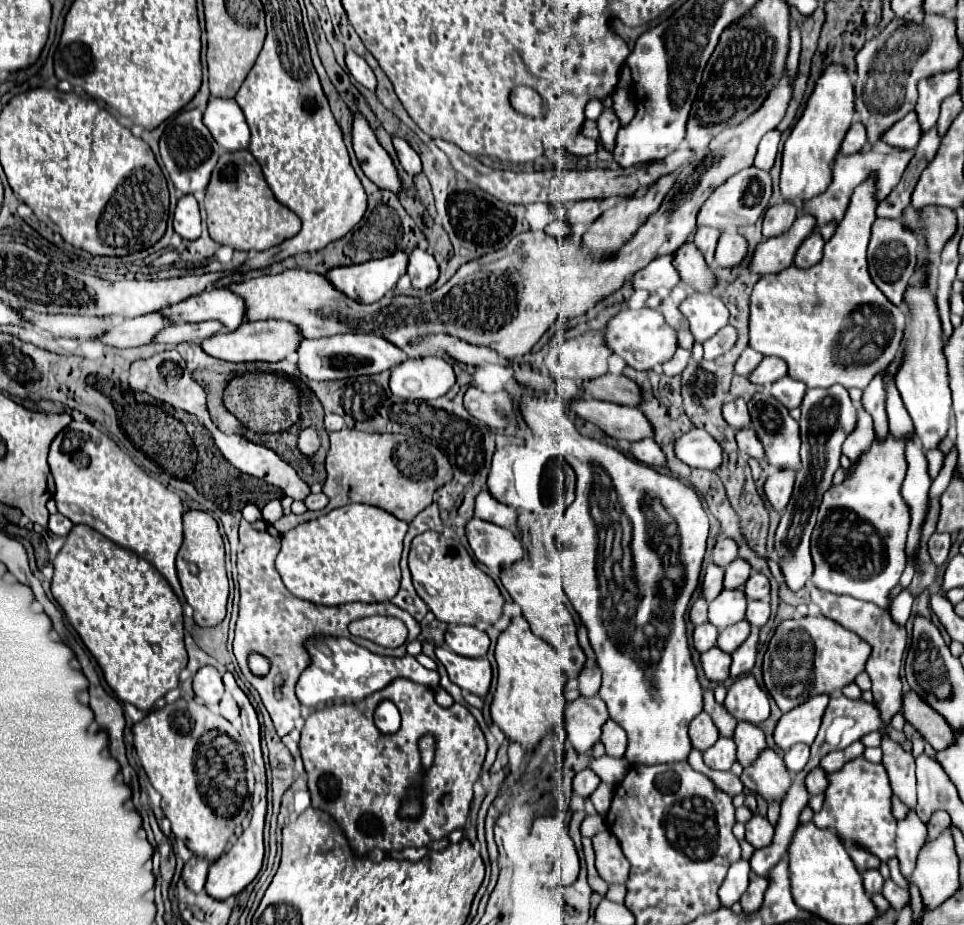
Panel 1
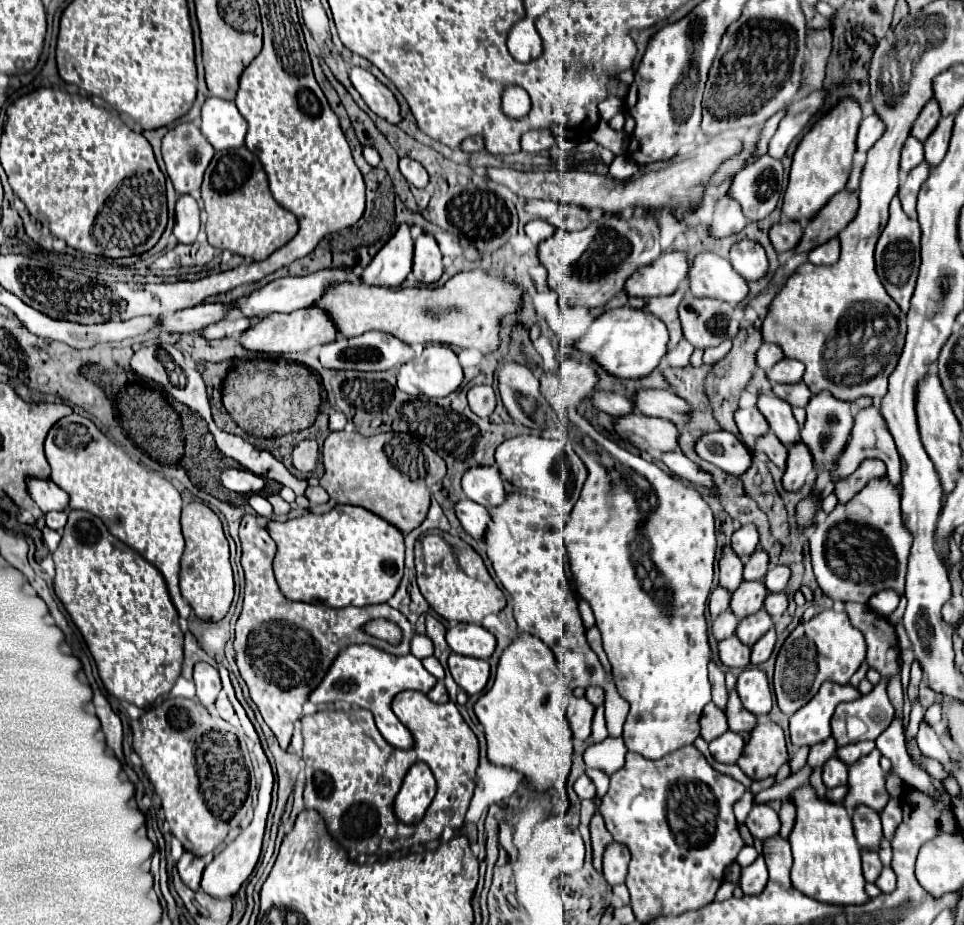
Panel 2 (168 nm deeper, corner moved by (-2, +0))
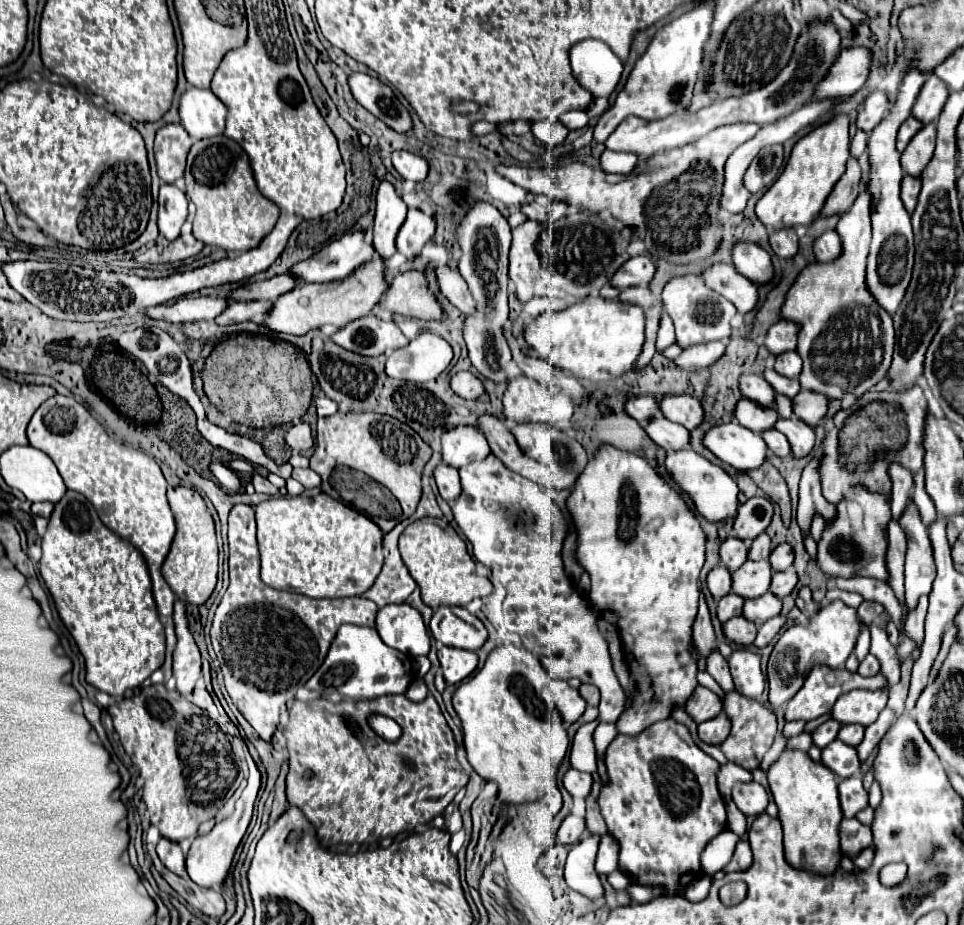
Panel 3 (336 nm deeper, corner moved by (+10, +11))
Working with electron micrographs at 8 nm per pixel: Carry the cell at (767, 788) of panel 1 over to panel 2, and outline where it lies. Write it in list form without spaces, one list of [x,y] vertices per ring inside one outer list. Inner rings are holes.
[[[768,717],[758,719],[758,729],[750,733],[744,753],[738,759],[740,769],[752,781],[762,781],[774,777],[786,761],[788,761],[788,751],[786,751],[784,731]]]

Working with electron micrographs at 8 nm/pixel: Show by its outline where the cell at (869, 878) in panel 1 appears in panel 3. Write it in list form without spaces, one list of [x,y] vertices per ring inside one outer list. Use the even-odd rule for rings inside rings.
[[[844,818],[838,828],[840,836],[840,848],[846,856],[858,854],[858,850],[864,850],[872,844],[872,830],[864,824],[860,824],[856,818]]]

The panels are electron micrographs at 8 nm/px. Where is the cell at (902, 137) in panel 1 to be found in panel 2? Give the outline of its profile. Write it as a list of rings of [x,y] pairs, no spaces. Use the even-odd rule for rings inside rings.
[[[932,99],[932,101],[928,101],[928,103],[924,105],[924,109],[920,111],[920,115],[916,117],[910,135],[916,137],[918,141],[926,141],[926,137],[934,131],[938,119],[940,119],[940,109],[938,109],[936,101]]]

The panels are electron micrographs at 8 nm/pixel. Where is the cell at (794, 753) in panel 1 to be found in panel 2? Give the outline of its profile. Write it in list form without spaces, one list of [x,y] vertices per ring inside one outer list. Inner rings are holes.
[[[828,737],[826,741],[816,743],[816,745],[810,747],[810,753],[808,753],[808,761],[806,761],[806,765],[812,767],[812,769],[822,767],[822,765],[824,765],[834,753],[836,753],[836,743],[834,743],[832,737]]]

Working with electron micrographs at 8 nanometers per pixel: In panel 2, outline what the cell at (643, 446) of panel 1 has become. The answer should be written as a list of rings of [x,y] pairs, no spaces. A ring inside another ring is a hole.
[[[670,451],[662,457],[662,463],[674,473],[678,475],[680,479],[686,479],[690,483],[696,483],[696,485],[704,485],[704,487],[710,487],[714,491],[714,483],[712,483],[712,477],[708,473],[704,473],[702,469],[698,469],[698,465],[692,465],[690,459],[686,459],[680,451]]]

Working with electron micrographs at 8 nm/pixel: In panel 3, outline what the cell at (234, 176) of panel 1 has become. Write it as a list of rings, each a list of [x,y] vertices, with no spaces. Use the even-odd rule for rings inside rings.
[[[226,136],[198,140],[188,154],[186,164],[186,194],[196,204],[194,238],[218,246],[226,252],[246,252],[260,244],[260,240],[274,228],[280,210],[274,202],[264,198],[256,188],[252,168],[240,144]]]

